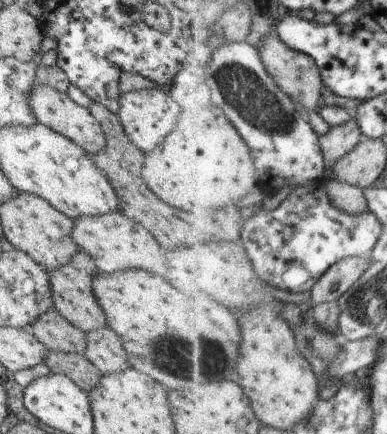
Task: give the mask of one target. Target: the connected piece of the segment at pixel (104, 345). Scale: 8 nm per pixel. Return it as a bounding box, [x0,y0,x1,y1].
[81,326,128,374]

